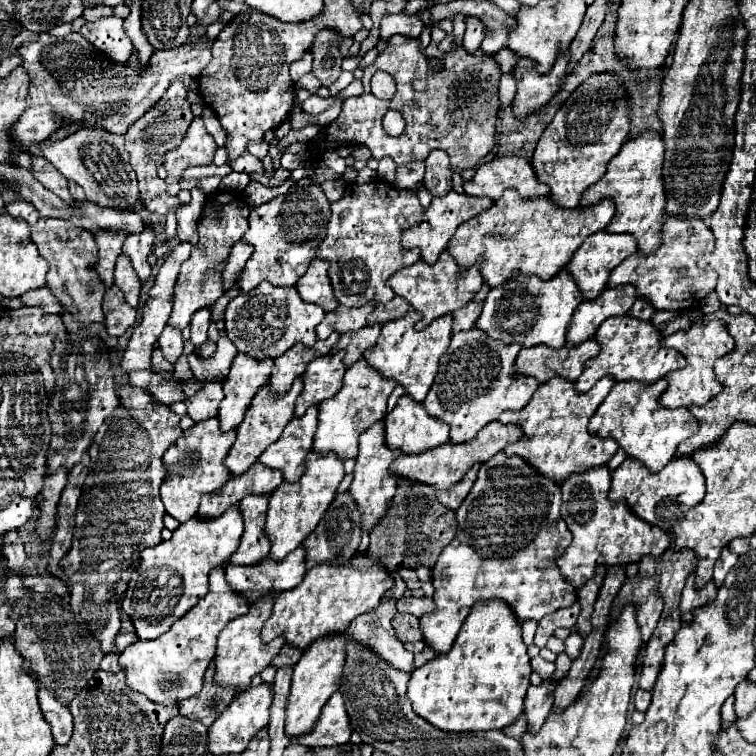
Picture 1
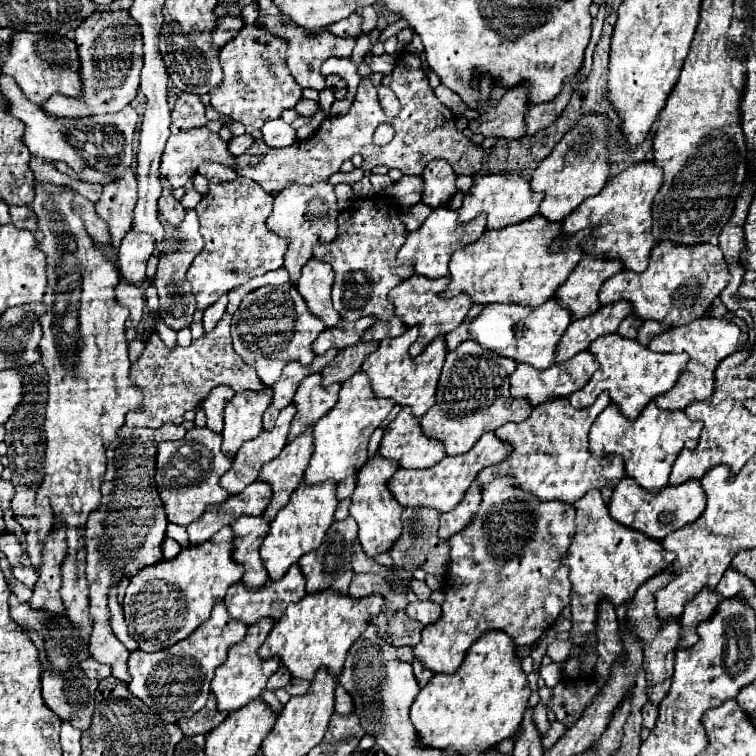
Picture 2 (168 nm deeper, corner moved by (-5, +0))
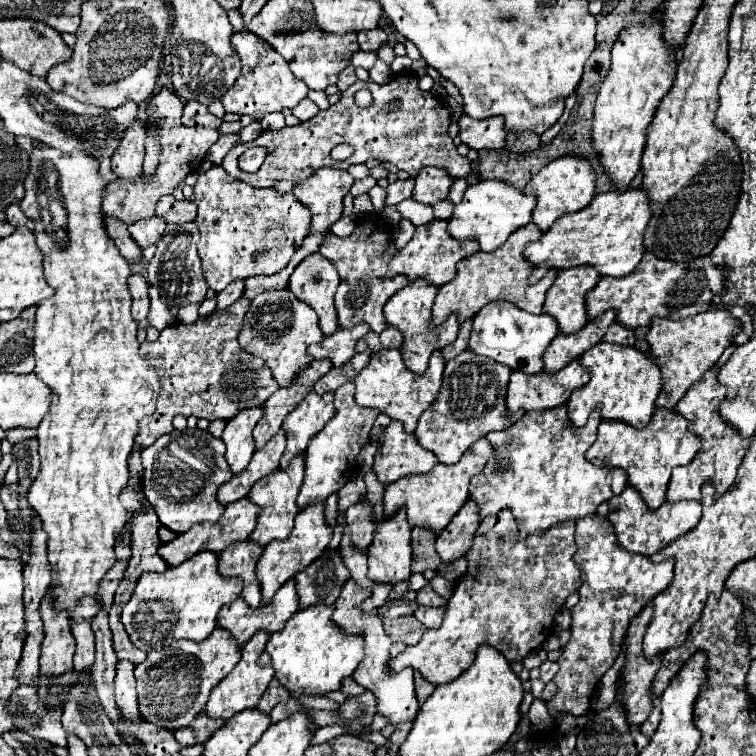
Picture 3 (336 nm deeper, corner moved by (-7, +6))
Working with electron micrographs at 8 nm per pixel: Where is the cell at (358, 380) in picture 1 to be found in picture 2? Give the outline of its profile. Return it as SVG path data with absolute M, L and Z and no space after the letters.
M363 371L355 373L341 385L339 401L331 415L325 415L313 427L313 455L309 467L305 469L303 481L307 485L317 485L323 481L343 481L357 475L357 471L367 463L367 443L371 433L381 425L381 421L393 409L391 399L377 399L371 391L369 379Z

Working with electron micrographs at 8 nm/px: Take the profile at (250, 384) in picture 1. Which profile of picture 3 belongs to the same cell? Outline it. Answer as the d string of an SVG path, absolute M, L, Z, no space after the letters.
M249 407L241 409L233 419L227 421L221 439L227 445L225 459L233 473L241 473L241 469L245 469L245 465L249 463L249 457L253 455L255 451L253 429L261 417L263 417L263 407Z

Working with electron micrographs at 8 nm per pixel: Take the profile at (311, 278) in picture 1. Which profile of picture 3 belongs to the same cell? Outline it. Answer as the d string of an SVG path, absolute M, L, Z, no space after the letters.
M313 253L305 257L289 279L289 289L297 299L305 301L319 315L321 331L325 335L333 333L337 323L337 313L333 305L333 297L339 285L339 275L333 263L329 263L321 253Z

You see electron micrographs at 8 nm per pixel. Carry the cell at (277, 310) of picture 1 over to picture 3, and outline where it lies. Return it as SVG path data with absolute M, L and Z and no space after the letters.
M285 287L275 291L263 291L251 301L251 307L245 315L245 321L237 339L247 353L261 357L271 369L273 379L279 383L279 387L285 387L285 385L291 385L293 375L301 367L313 361L313 357L307 353L307 347L311 343L321 343L323 331L319 329L317 313L313 313L309 305L299 301L291 293L291 289Z

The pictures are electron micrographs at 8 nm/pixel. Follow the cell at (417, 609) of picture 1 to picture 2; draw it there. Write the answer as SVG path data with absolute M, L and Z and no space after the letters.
M415 601L407 605L407 615L423 625L431 625L441 619L441 605L433 601Z

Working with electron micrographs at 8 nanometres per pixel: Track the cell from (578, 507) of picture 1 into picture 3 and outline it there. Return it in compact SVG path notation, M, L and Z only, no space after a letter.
M597 513L587 515L577 521L577 531L575 531L575 543L577 543L577 565L583 571L585 583L579 587L579 603L571 609L571 639L565 647L561 647L561 657L559 657L559 673L553 677L557 685L557 695L547 703L551 715L555 717L559 711L569 711L573 715L585 715L589 709L589 697L595 689L595 685L601 681L605 671L615 663L619 649L621 649L621 639L627 633L629 621L649 603L651 597L661 593L665 585L669 585L669 579L673 579L673 559L665 559L661 563L653 563L647 555L635 555L617 545L617 535L613 531L613 525L609 523L607 517L599 517Z

